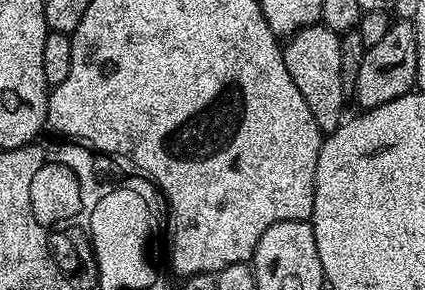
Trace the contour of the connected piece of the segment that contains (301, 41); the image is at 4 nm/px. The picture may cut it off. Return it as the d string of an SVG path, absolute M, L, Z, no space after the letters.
M321 23L309 25L293 33L285 42L282 54L284 67L288 67L288 75L292 75L292 83L304 95L304 103L308 103L308 111L312 111L312 119L329 135L337 131L344 120L342 108L348 101L348 86L342 82L340 71L341 36Z

